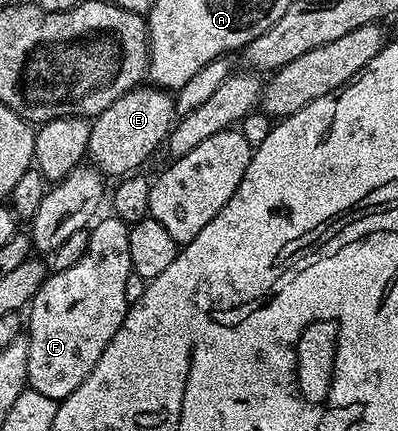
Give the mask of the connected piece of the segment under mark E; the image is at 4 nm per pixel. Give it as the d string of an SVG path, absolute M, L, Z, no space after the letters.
M135 87L120 95L103 113L93 118L88 139L89 164L107 178L121 179L131 171L138 171L153 155L154 149L163 148L176 121L174 98L165 89Z

